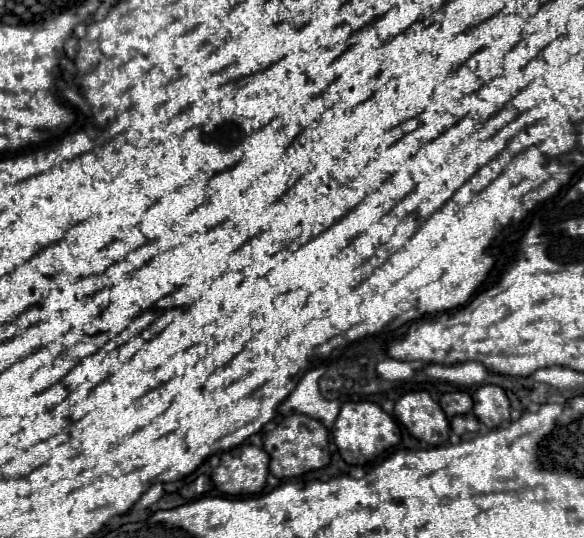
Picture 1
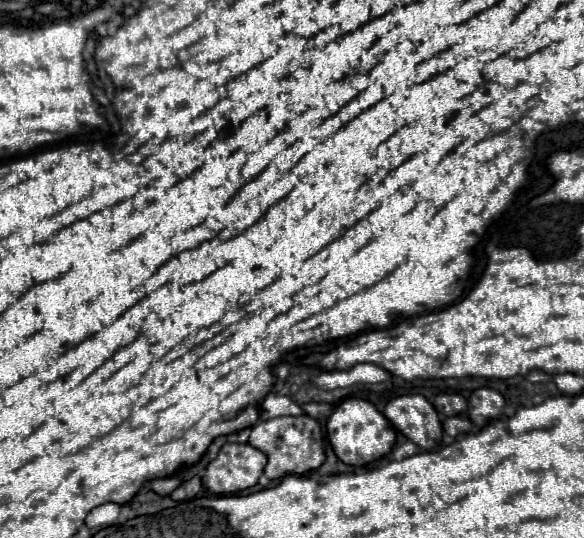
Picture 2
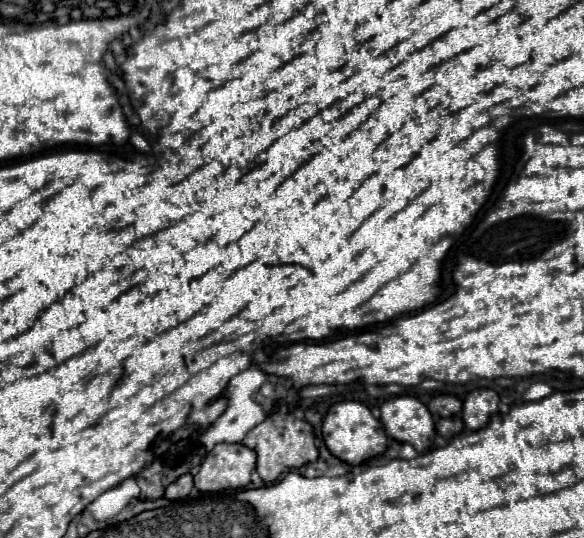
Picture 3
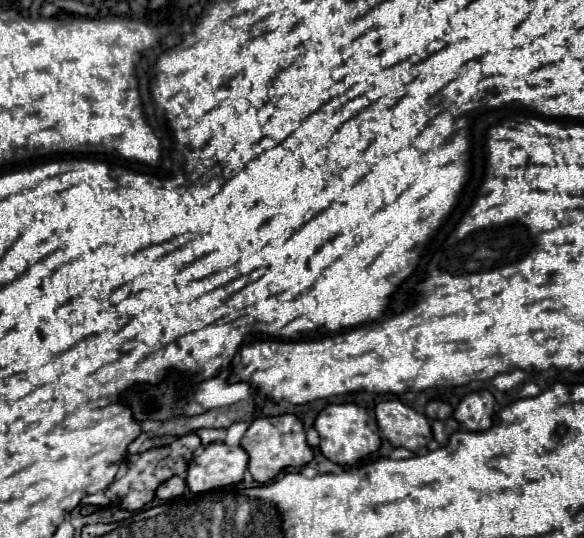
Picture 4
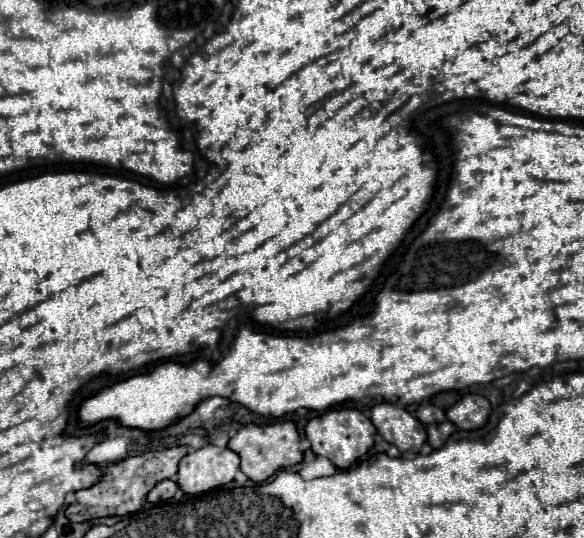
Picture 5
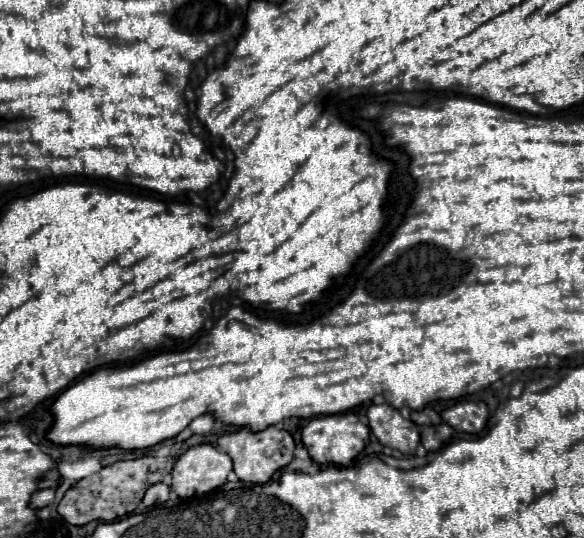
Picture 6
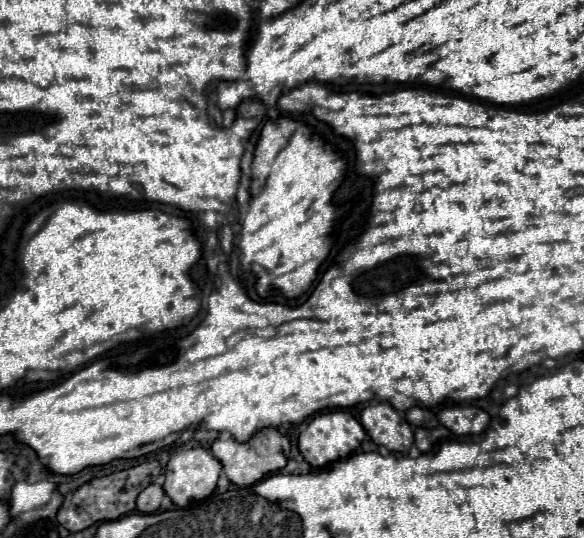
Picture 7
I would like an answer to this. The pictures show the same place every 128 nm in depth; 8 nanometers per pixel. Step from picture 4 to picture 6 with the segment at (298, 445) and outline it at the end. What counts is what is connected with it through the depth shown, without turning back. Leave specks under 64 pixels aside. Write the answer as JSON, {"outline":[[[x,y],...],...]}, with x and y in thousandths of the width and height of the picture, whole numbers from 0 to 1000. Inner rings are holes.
{"outline":[[[459,792],[455,799],[445,803],[411,799],[411,803],[384,807],[373,814],[373,833],[384,836],[401,855],[401,877],[411,892],[432,900],[455,900],[479,870],[493,866],[503,855],[507,825],[493,799],[476,799],[469,792]]]}

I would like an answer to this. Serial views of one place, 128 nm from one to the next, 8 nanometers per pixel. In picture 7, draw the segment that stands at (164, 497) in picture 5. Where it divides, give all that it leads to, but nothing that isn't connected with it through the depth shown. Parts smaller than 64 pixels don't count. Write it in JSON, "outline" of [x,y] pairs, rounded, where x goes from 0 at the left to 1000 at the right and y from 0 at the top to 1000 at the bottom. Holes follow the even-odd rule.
{"outline":[[[257,900],[253,907],[247,907],[233,929],[233,944],[240,952],[267,952],[274,944],[277,926],[281,926],[281,911],[271,900]]]}

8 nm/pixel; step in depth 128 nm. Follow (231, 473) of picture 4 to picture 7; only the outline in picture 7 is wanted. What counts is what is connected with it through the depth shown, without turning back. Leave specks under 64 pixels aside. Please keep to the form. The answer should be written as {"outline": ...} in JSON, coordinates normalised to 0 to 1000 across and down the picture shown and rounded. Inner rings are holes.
{"outline":[[[325,833],[295,844],[284,866],[281,914],[301,941],[360,922],[380,881],[380,862],[353,833]]]}

